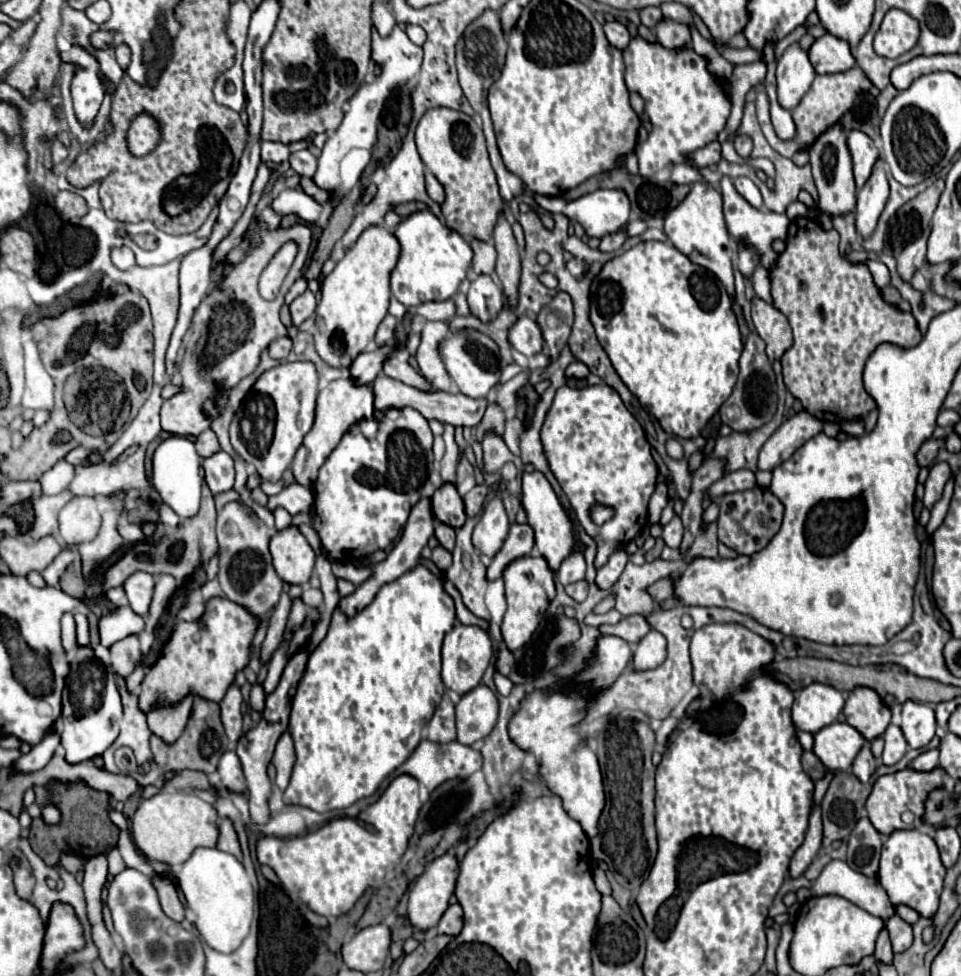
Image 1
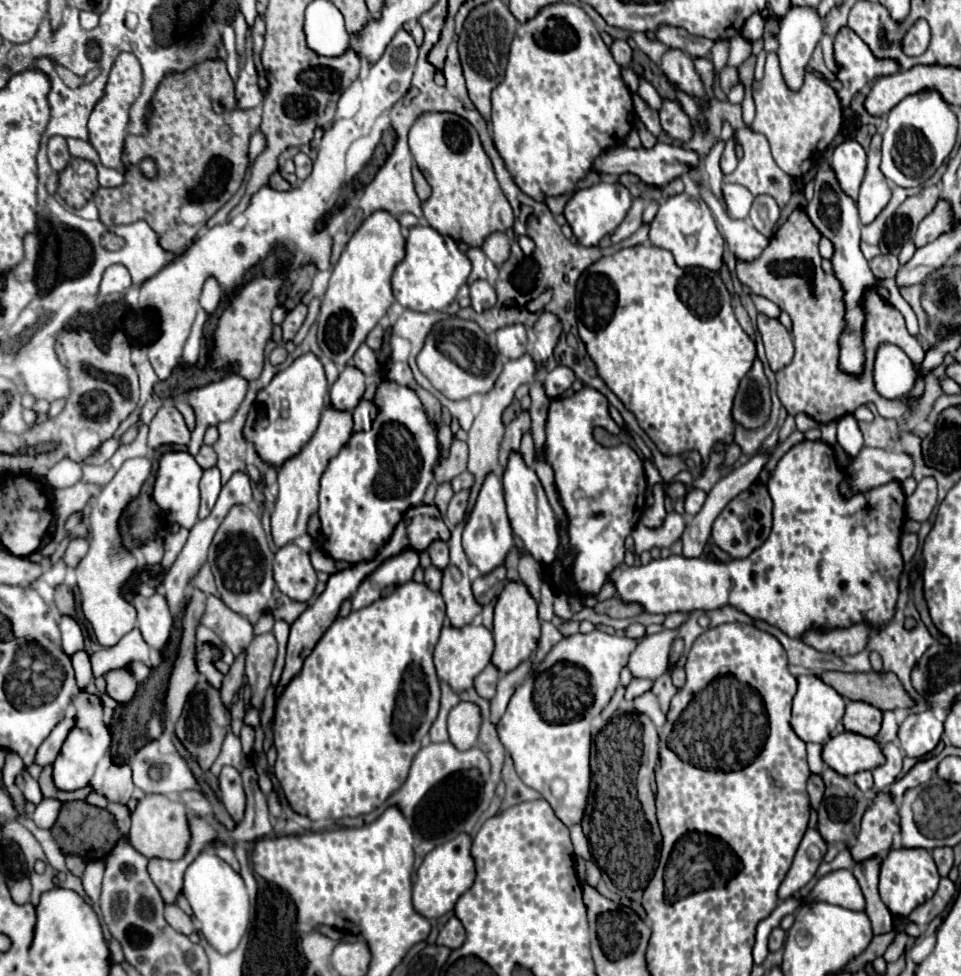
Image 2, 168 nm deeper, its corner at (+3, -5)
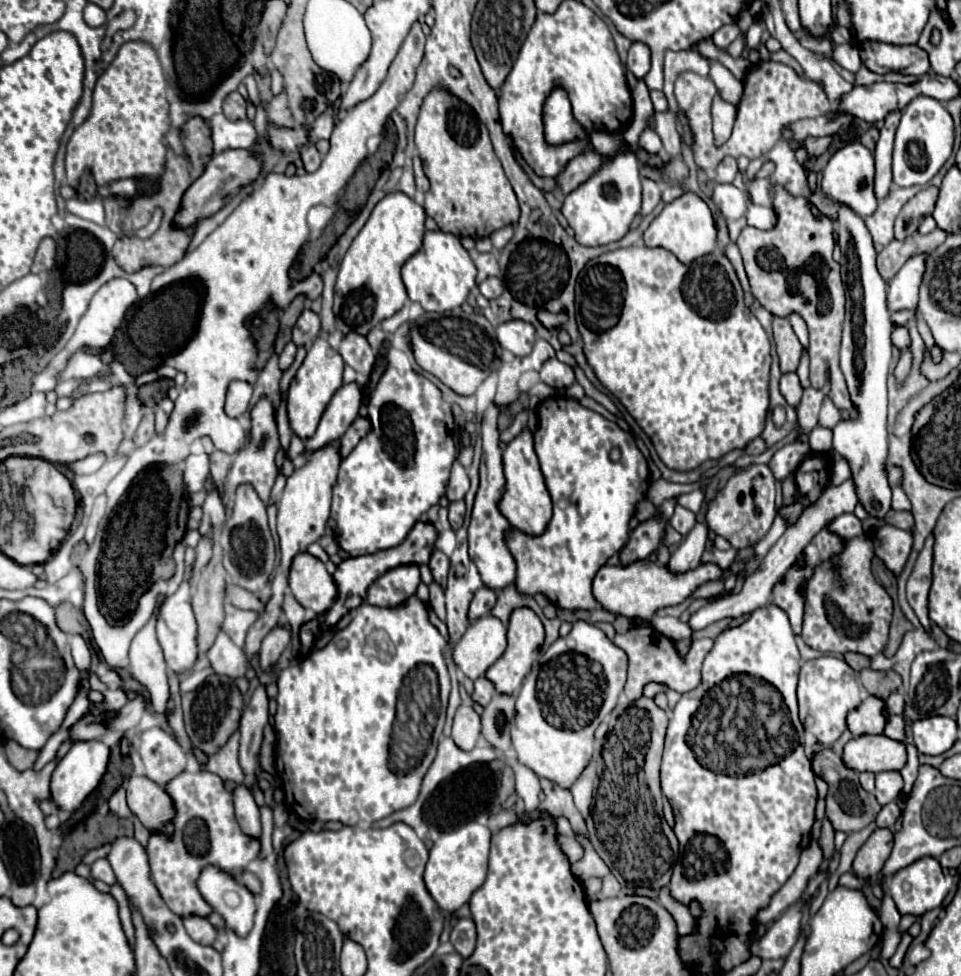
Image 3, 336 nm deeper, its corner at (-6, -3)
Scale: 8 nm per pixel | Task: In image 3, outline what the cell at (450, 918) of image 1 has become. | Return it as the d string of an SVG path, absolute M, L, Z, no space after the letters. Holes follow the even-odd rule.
M461 918L451 930L451 944L463 958L469 958L473 954L475 938L477 938L477 932L471 918Z

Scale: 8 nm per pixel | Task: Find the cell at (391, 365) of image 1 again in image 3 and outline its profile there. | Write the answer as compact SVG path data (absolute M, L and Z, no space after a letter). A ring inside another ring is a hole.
M349 332L341 338L339 354L343 356L347 366L351 366L355 372L359 372L363 376L369 376L369 372L375 364L375 354L373 354L367 338L361 334L355 334L355 332Z

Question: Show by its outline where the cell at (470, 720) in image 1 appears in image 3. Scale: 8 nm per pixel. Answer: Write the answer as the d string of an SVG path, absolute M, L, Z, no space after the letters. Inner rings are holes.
M461 704L455 712L453 718L453 742L461 748L461 750L471 750L477 744L481 732L481 724L479 724L479 714L473 710L473 706L469 704Z

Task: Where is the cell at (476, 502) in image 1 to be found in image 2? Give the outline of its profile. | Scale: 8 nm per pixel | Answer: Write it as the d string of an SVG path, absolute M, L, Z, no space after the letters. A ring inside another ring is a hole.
M462 490L462 492L456 492L456 494L454 494L454 498L452 498L450 504L448 504L448 514L446 514L448 524L456 526L458 522L464 520L466 508L468 508L468 496L470 496L468 490Z

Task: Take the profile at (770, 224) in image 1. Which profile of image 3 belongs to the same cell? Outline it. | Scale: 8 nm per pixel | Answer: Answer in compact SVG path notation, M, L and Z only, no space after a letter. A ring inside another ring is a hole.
M717 94L713 100L713 134L717 138L717 144L729 138L733 128L733 118L735 118L735 106Z

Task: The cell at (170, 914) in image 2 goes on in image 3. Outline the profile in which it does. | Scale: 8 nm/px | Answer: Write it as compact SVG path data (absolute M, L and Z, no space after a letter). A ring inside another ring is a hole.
M193 916L193 918L185 918L183 924L185 924L187 934L189 934L195 942L199 942L199 944L203 944L203 946L211 946L211 944L215 942L215 938L217 938L217 928L215 928L207 918Z

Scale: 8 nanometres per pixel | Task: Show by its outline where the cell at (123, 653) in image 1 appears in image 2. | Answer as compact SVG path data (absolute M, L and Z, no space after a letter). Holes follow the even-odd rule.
M124 666L124 668L118 668L118 670L110 670L106 674L106 682L108 682L108 694L120 704L130 702L134 692L136 692L136 686L138 686L136 676L130 670L130 666Z

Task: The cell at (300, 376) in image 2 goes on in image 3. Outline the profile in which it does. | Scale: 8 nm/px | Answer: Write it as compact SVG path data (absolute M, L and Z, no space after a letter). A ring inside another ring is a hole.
M319 336L307 350L307 356L305 356L301 368L297 370L297 376L293 378L293 382L289 386L289 396L287 396L289 424L291 424L291 430L299 438L305 440L305 438L309 438L309 434L313 434L313 430L317 430L317 422L321 420L321 414L325 412L329 400L343 386L343 368L345 368L345 362L343 362L341 354L333 352L325 338Z

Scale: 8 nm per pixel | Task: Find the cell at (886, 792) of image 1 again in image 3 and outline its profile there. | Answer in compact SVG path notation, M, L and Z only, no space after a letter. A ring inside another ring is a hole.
M877 828L867 842L859 848L855 860L853 860L853 868L851 872L859 878L875 878L881 870L881 866L885 864L885 860L891 854L891 846L893 846L893 832L887 828Z

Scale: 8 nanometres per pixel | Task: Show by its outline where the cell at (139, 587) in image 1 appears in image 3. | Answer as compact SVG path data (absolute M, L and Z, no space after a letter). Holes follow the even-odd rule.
M183 582L181 588L169 596L161 608L159 620L157 620L157 638L165 652L165 662L173 672L193 670L199 650L197 650L197 622L191 608L191 588L189 582Z

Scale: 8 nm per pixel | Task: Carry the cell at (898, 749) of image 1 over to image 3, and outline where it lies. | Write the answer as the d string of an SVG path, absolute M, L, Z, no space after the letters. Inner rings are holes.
M879 772L875 776L875 798L879 804L889 804L901 796L903 778L899 772Z

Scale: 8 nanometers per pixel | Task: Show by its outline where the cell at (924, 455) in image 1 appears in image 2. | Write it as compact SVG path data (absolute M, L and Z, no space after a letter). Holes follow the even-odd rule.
M862 448L854 462L846 468L848 480L840 490L848 496L852 492L864 492L868 488L886 484L890 480L904 482L912 476L914 460L906 452L888 452L880 448Z

